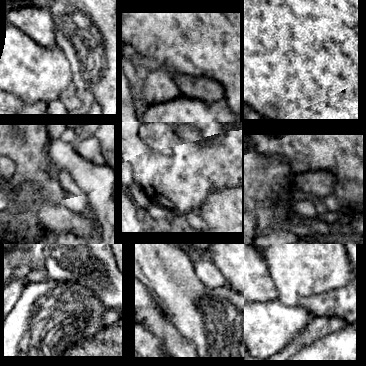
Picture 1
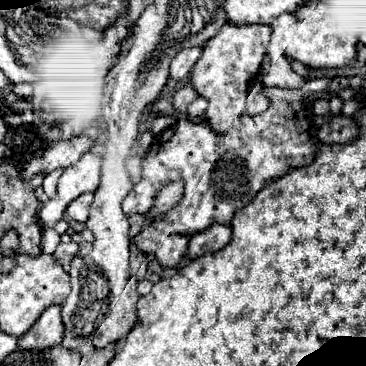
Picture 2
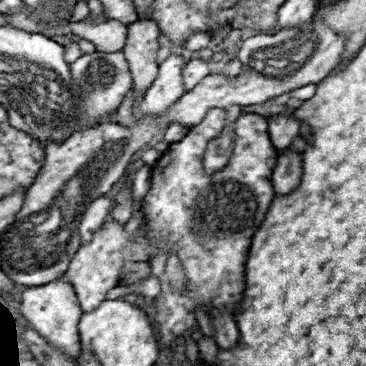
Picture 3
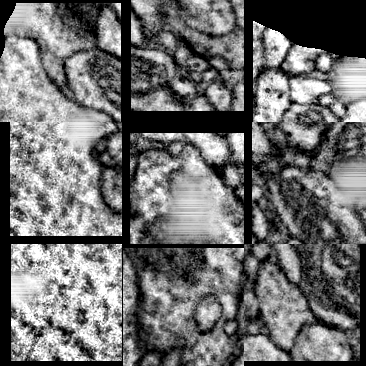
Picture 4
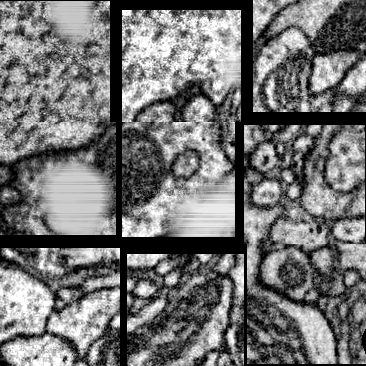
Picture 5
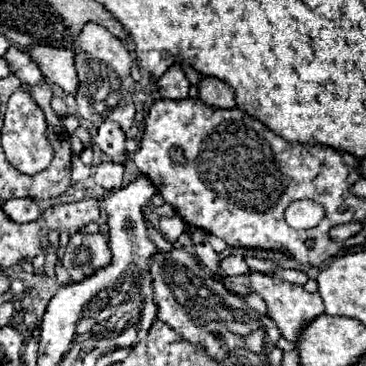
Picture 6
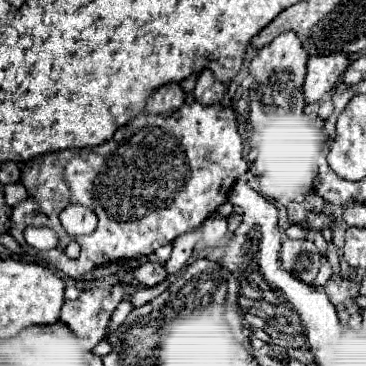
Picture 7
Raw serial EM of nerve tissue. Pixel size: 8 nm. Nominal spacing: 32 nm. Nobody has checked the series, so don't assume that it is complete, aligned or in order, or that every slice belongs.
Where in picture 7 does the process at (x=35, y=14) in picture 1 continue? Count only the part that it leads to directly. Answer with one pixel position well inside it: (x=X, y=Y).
(x=323, y=71)

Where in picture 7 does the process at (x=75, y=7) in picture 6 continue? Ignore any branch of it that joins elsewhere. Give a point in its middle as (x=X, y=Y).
(x=346, y=13)

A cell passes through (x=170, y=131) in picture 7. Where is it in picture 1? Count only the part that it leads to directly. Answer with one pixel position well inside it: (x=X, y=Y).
(x=210, y=148)

